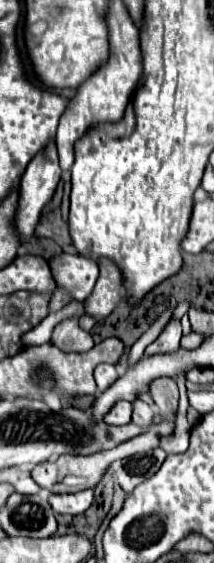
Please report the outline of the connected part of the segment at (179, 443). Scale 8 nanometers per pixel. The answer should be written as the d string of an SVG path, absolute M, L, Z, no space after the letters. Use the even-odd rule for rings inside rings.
M181 371L180 375L176 377L180 398L176 421L174 421L174 423L176 423L176 425L174 425L174 431L172 431L172 435L168 435L168 437L160 437L160 447L162 447L166 453L182 453L182 451L186 451L186 447L188 447L190 423L188 423L188 419L186 419L186 409L189 408L189 401L185 375L186 372Z

